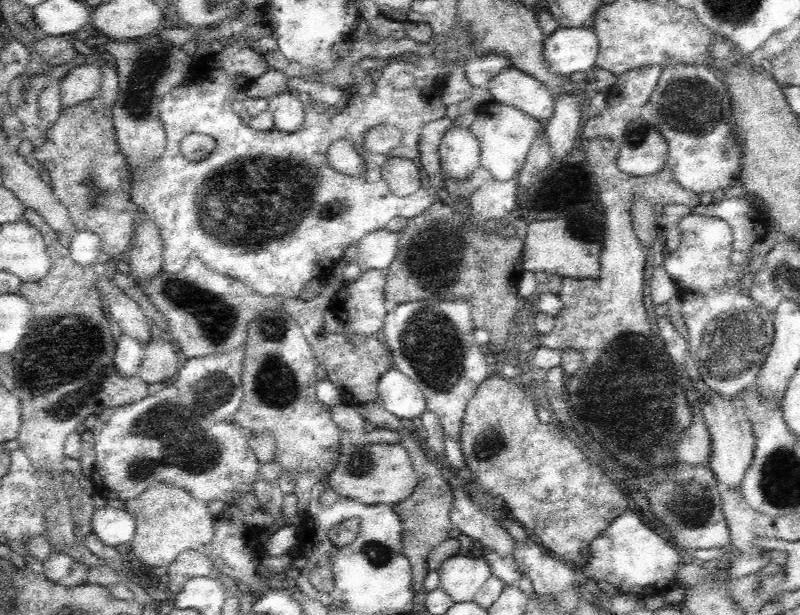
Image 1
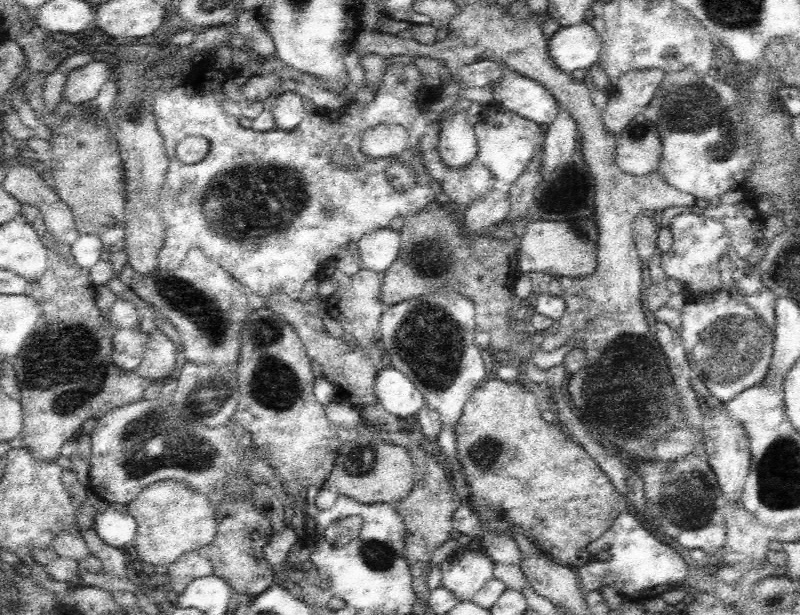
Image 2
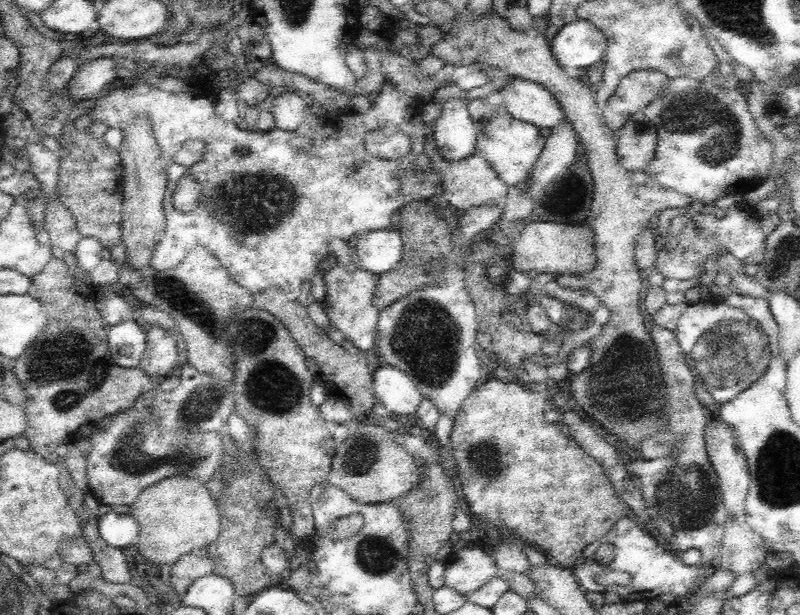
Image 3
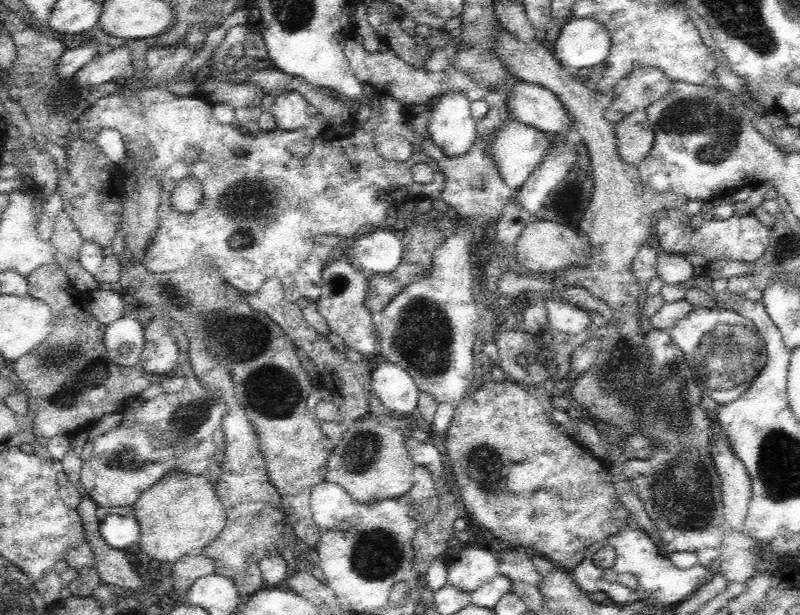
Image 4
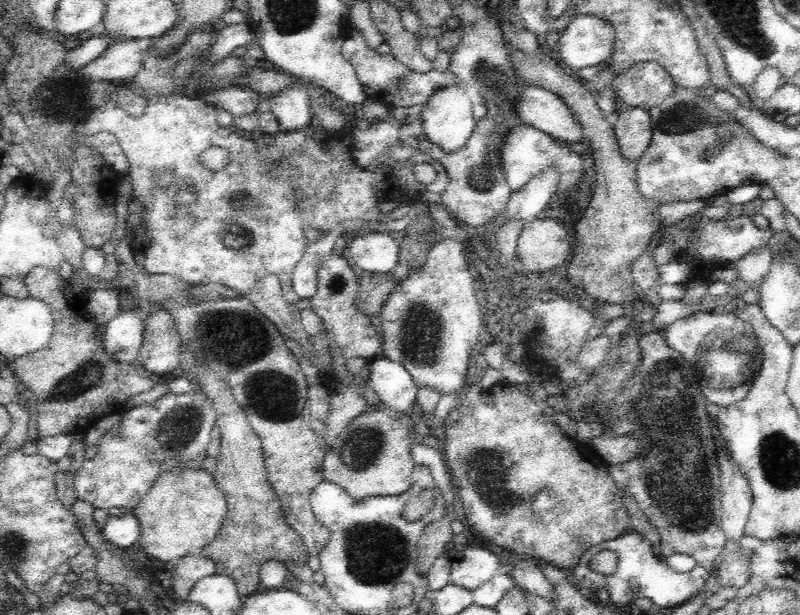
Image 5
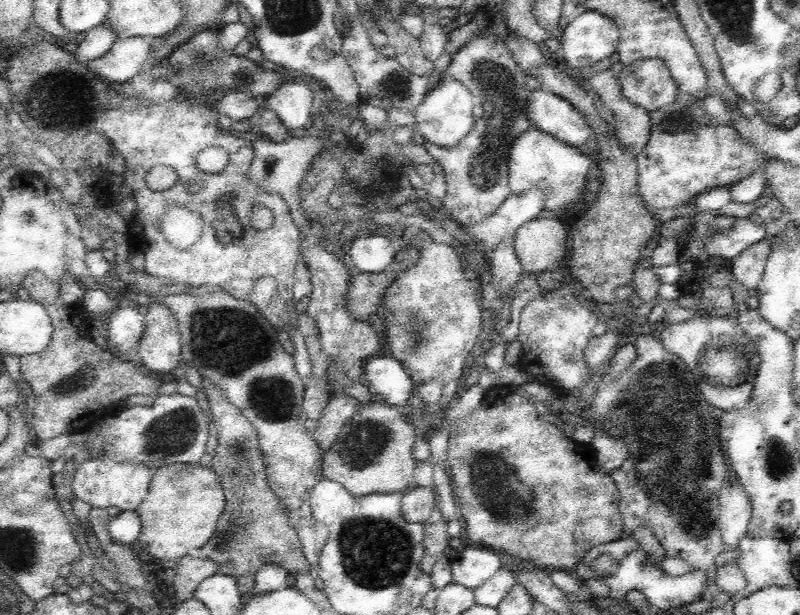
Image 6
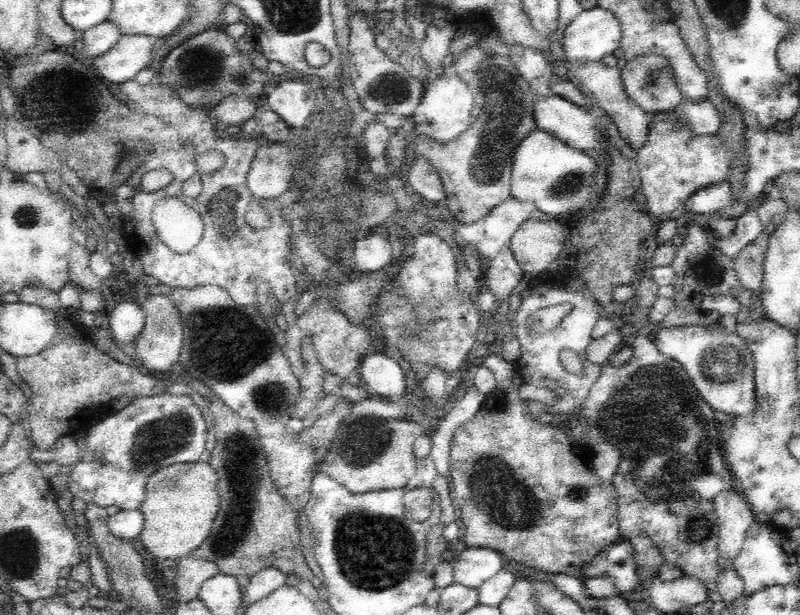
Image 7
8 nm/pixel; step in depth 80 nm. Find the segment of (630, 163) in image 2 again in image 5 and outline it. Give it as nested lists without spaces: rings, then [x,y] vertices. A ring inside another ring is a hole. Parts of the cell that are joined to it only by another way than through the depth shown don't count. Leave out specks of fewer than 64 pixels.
[[[624,107],[617,112],[618,120],[613,126],[617,142],[624,156],[627,160],[640,160],[640,156],[646,152],[652,142],[652,125],[650,122],[650,115],[647,110],[640,107]]]

